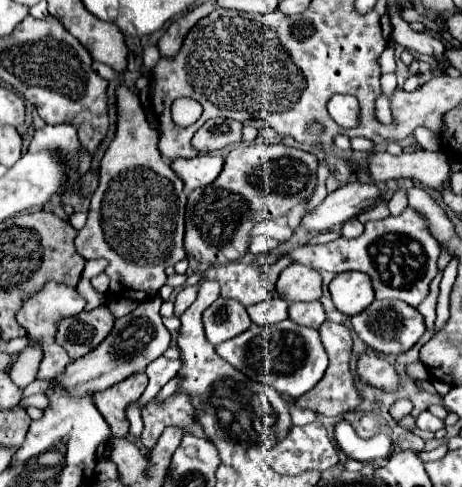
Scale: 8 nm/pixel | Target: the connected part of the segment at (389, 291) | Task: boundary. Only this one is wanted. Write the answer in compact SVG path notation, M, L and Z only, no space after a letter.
M407 207L397 217L365 223L365 231L357 239L335 239L325 245L303 245L291 249L287 255L291 255L301 265L335 275L345 271L363 271L373 281L375 299L399 299L411 307L417 307L429 295L429 283L439 271L439 253L441 249L433 241L425 219Z

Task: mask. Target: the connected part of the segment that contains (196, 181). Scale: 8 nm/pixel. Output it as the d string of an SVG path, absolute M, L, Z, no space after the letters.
M197 155L193 159L173 159L171 169L183 179L189 191L211 185L223 169L223 157L219 155Z

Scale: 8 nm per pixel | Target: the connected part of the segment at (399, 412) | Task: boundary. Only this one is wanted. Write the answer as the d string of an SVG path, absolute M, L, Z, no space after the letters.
M407 399L398 400L390 409L390 414L396 422L401 422L403 418L411 412L411 402Z

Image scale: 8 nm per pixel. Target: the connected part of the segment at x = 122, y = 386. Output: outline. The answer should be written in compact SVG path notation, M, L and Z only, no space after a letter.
M135 373L127 381L121 381L113 385L113 389L105 389L97 393L95 407L103 415L103 419L109 423L113 437L125 437L129 433L129 421L127 421L127 407L135 403L141 393L147 387L147 375L145 373Z

